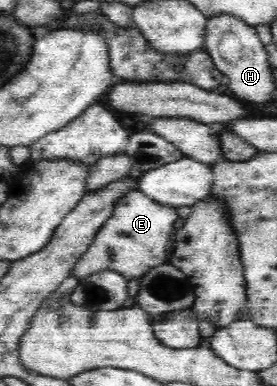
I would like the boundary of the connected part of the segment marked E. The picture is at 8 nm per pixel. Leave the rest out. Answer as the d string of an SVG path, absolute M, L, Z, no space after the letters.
M136 189L129 191L129 193L117 203L116 210L113 211L111 217L105 221L104 225L100 227L100 231L97 231L97 234L87 251L84 252L84 255L74 264L70 272L70 277L75 277L80 280L81 278L87 278L88 275L91 274L111 270L116 271L128 280L140 279L154 267L167 263L167 244L170 238L176 233L173 228L173 223L175 223L178 218L177 209L173 208L172 205L159 204L153 200L152 197Z

